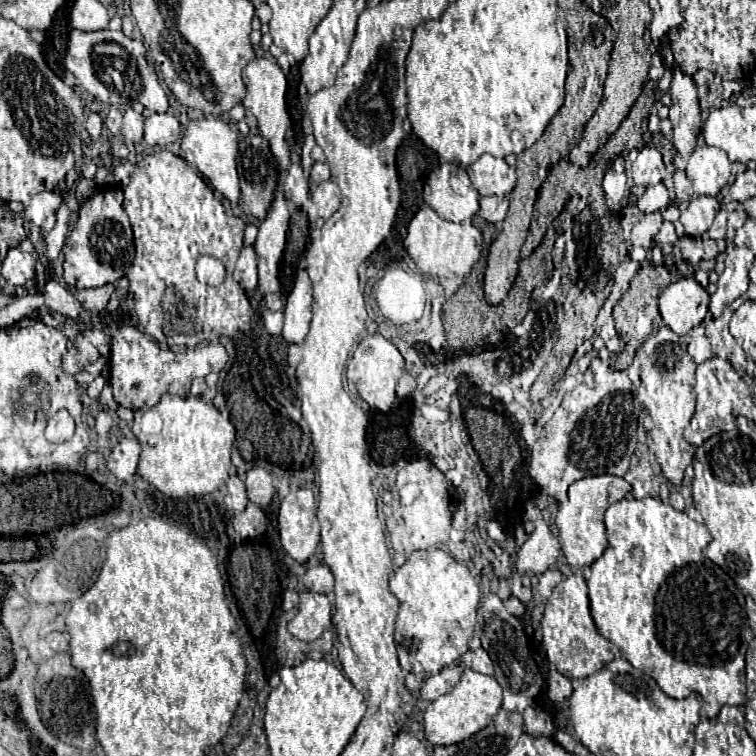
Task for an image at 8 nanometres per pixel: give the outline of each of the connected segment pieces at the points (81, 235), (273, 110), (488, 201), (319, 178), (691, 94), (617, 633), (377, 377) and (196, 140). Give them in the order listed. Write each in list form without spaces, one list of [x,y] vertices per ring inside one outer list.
[[[102,188],[96,190],[78,212],[76,228],[66,240],[66,260],[64,260],[64,280],[72,290],[98,288],[108,282],[116,282],[126,274],[134,260],[134,240],[128,216],[122,208],[122,188]]]
[[[257,57],[246,66],[242,78],[246,84],[246,98],[242,100],[242,106],[248,108],[256,116],[258,128],[262,136],[268,140],[276,166],[282,174],[290,166],[290,150],[286,143],[286,131],[292,125],[292,120],[286,110],[286,89],[288,88],[286,76],[282,74],[280,66],[273,58]]]
[[[498,196],[480,198],[478,216],[484,218],[486,222],[500,224],[506,218],[506,212],[508,212],[508,198],[498,198]]]
[[[314,162],[312,172],[310,172],[310,180],[312,180],[314,184],[320,184],[320,182],[324,182],[324,180],[328,180],[328,178],[330,178],[330,168],[328,168],[328,164]]]
[[[678,64],[672,66],[672,84],[670,84],[670,120],[673,126],[672,142],[676,148],[676,158],[688,160],[696,148],[696,130],[702,126],[698,90],[694,80],[682,72]]]
[[[657,476],[658,497],[661,500],[652,496],[638,500],[631,490],[606,510],[604,524],[608,548],[590,566],[590,612],[600,634],[614,642],[620,648],[622,658],[626,658],[636,670],[652,676],[666,696],[686,698],[696,692],[706,704],[706,716],[716,718],[724,704],[742,706],[746,702],[744,656],[754,632],[744,618],[742,590],[720,566],[714,566],[702,556],[702,550],[712,540],[712,534],[704,524],[688,518],[686,512],[678,512],[670,504],[664,504],[668,500],[660,497],[663,483],[663,476]]]
[[[372,334],[358,344],[354,356],[348,362],[346,378],[352,394],[358,394],[362,400],[366,400],[370,408],[388,412],[396,400],[396,384],[402,374],[404,374],[404,358],[398,352],[398,348],[392,342],[388,342],[384,336]]]
[[[202,118],[188,122],[184,138],[182,138],[182,156],[184,160],[196,168],[197,172],[230,200],[231,206],[236,207],[240,198],[240,182],[236,170],[236,156],[238,156],[238,132],[232,130],[226,122],[216,118]]]

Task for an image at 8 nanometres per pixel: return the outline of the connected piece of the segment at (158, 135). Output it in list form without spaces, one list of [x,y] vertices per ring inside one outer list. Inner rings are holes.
[[[156,112],[144,120],[144,140],[150,146],[172,144],[178,136],[180,136],[180,122],[170,112],[162,114]]]

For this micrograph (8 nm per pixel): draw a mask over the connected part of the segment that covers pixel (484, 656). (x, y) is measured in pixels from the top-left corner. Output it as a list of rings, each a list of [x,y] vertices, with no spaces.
[[[476,650],[476,652],[472,652],[472,666],[470,666],[472,670],[476,670],[476,672],[480,672],[480,674],[488,674],[488,676],[492,676],[494,674],[494,666],[492,666],[492,660],[490,660],[490,656],[488,656],[488,652],[486,650]]]

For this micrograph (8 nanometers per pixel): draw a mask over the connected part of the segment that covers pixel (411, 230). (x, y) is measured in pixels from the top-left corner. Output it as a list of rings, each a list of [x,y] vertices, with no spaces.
[[[422,206],[418,214],[408,224],[408,236],[404,238],[404,248],[416,262],[418,270],[434,278],[466,278],[472,266],[480,258],[482,232],[472,222],[448,222],[442,220],[430,206]]]

